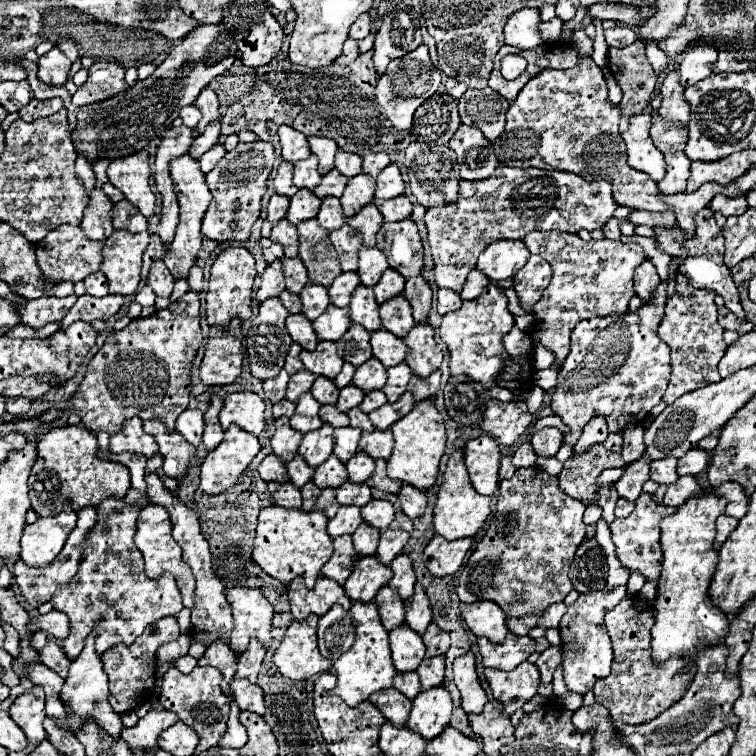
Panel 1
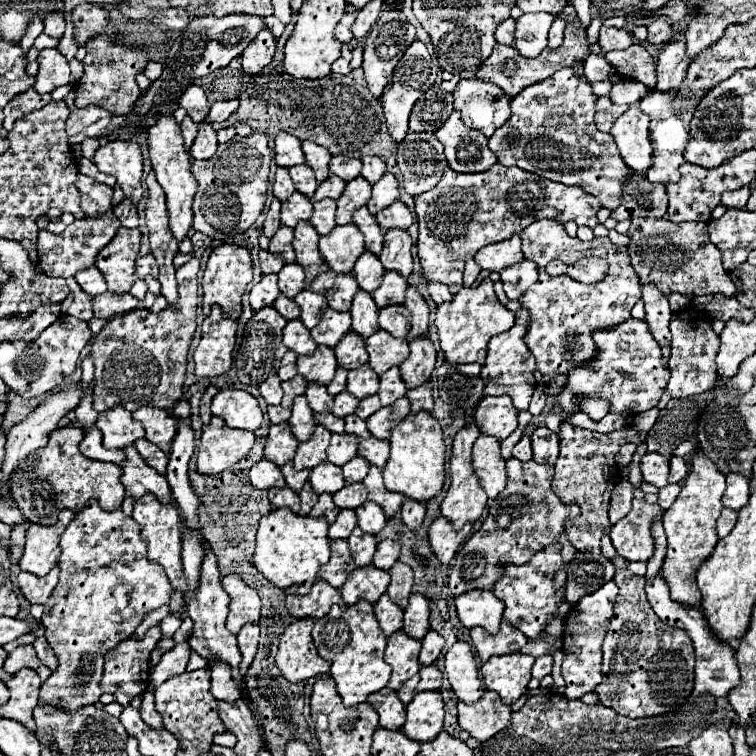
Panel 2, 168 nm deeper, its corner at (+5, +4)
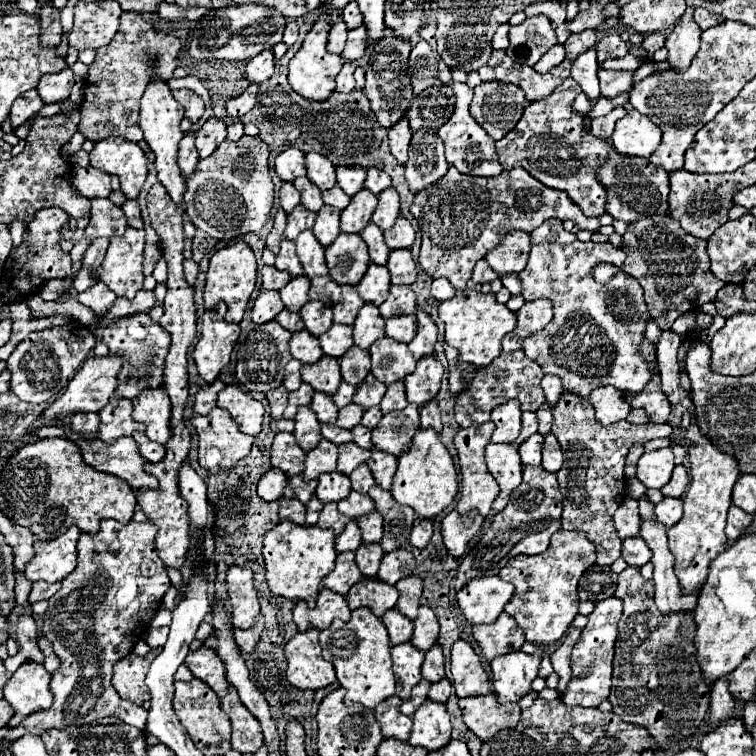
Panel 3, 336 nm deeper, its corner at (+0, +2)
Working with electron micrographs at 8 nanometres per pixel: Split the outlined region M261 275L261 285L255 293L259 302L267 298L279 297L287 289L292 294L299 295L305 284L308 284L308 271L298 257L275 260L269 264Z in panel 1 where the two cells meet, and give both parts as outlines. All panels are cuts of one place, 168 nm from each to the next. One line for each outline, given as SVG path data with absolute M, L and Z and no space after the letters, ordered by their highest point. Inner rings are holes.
M282 258L282 270L286 282L286 289L292 294L299 295L305 284L308 284L308 271L302 260L295 258Z
M275 260L269 264L261 275L261 285L255 293L259 302L264 302L267 298L279 297L286 289L286 282L282 270L282 260Z

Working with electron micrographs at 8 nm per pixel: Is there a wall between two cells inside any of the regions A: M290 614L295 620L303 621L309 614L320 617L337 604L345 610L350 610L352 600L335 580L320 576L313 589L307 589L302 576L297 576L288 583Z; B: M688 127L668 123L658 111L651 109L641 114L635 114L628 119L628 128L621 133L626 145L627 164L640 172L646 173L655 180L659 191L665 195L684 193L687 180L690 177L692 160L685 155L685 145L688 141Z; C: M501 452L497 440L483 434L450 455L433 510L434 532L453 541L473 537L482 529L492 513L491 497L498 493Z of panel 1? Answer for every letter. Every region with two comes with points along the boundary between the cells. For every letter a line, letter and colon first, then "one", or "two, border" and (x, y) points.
A: one
B: two, border (649, 111), (649, 135), (665, 162), (665, 172), (658, 183)
C: two, border (464, 447), (464, 466), (472, 486), (479, 493), (490, 497)

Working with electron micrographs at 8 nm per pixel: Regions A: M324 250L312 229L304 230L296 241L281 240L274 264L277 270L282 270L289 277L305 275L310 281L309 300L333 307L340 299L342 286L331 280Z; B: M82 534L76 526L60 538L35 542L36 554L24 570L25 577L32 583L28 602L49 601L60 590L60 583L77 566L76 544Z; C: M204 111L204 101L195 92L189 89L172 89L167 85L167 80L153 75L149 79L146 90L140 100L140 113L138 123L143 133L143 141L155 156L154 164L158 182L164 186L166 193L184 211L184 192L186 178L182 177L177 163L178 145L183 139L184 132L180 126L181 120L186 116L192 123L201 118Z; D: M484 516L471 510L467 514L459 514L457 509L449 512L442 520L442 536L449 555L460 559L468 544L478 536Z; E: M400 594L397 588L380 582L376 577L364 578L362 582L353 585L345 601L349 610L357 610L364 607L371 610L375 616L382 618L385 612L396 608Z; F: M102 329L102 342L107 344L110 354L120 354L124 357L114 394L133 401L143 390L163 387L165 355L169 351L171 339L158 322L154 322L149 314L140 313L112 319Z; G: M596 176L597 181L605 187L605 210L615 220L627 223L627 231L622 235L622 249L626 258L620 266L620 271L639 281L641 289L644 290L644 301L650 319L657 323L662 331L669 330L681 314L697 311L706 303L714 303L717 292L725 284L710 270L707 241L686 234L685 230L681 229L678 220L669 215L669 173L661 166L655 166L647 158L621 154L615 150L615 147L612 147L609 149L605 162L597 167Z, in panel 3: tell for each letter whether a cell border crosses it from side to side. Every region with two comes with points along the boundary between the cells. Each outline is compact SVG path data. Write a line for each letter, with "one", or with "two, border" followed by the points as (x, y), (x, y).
A: two, border (295, 241), (296, 257), (304, 274)
B: two, border (60, 582), (49, 582), (39, 579), (32, 583)
C: two, border (172, 89), (172, 96), (180, 104), (184, 115)
D: one
E: one
F: one
G: two, border (667, 213), (657, 213), (627, 223)

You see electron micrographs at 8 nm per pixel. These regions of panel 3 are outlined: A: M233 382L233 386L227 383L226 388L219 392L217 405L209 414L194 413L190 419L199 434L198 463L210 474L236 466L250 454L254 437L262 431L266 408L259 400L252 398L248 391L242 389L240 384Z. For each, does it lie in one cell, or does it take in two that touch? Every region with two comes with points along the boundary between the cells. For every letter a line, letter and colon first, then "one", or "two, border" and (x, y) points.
A: two, border (216, 407), (222, 407), (244, 433), (250, 434), (253, 437)

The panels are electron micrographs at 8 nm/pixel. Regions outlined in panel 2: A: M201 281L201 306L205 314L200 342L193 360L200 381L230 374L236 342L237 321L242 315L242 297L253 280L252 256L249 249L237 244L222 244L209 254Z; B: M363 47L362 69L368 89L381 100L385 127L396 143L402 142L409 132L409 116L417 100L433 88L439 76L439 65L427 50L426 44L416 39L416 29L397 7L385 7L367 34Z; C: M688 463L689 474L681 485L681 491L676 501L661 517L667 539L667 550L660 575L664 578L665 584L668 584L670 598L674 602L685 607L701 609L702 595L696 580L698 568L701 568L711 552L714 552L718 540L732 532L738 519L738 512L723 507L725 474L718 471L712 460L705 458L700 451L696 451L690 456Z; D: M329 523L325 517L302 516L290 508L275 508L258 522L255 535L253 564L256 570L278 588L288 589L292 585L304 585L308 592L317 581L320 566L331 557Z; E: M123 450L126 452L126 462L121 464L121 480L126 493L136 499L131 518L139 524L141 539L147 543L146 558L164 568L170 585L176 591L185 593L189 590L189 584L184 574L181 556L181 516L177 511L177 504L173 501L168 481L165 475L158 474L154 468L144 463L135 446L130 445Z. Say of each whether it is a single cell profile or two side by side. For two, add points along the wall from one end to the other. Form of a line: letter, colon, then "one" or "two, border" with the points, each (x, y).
A: two, border (205, 316), (215, 304), (226, 317), (237, 320)
B: two, border (415, 38), (397, 60), (390, 81), (379, 98)
C: two, border (723, 507), (714, 526), (716, 535), (719, 538)
D: one
E: two, border (136, 499), (150, 492), (166, 505), (173, 502)

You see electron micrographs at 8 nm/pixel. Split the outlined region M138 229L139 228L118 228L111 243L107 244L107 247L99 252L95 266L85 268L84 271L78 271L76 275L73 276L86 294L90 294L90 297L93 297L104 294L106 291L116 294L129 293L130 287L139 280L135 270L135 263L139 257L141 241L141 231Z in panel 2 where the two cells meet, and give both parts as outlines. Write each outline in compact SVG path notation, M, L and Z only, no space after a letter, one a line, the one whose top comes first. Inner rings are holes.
M118 228L111 243L99 252L95 265L105 278L107 291L129 293L130 287L139 280L135 270L141 241L138 229Z
M96 265L85 268L84 271L78 271L73 278L86 294L90 294L90 297L99 296L99 294L104 294L107 291L105 278L101 276L101 272L96 268Z

